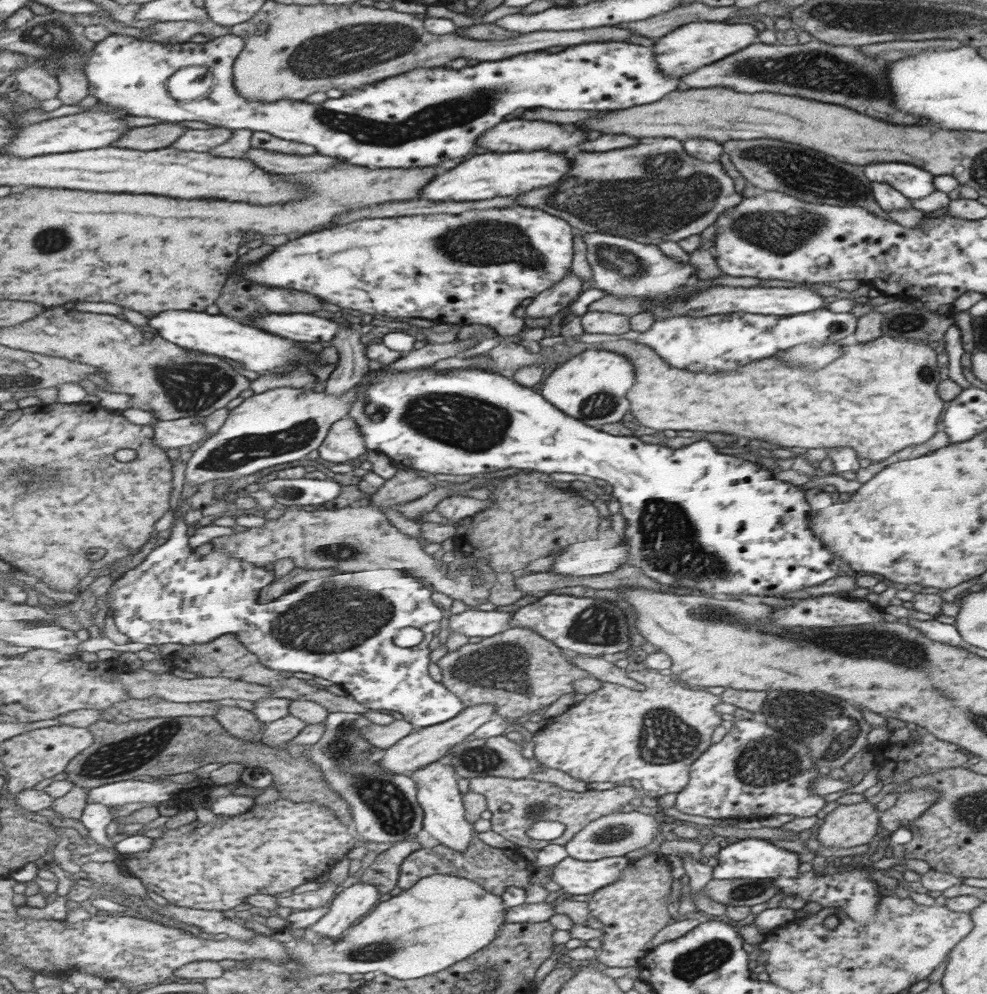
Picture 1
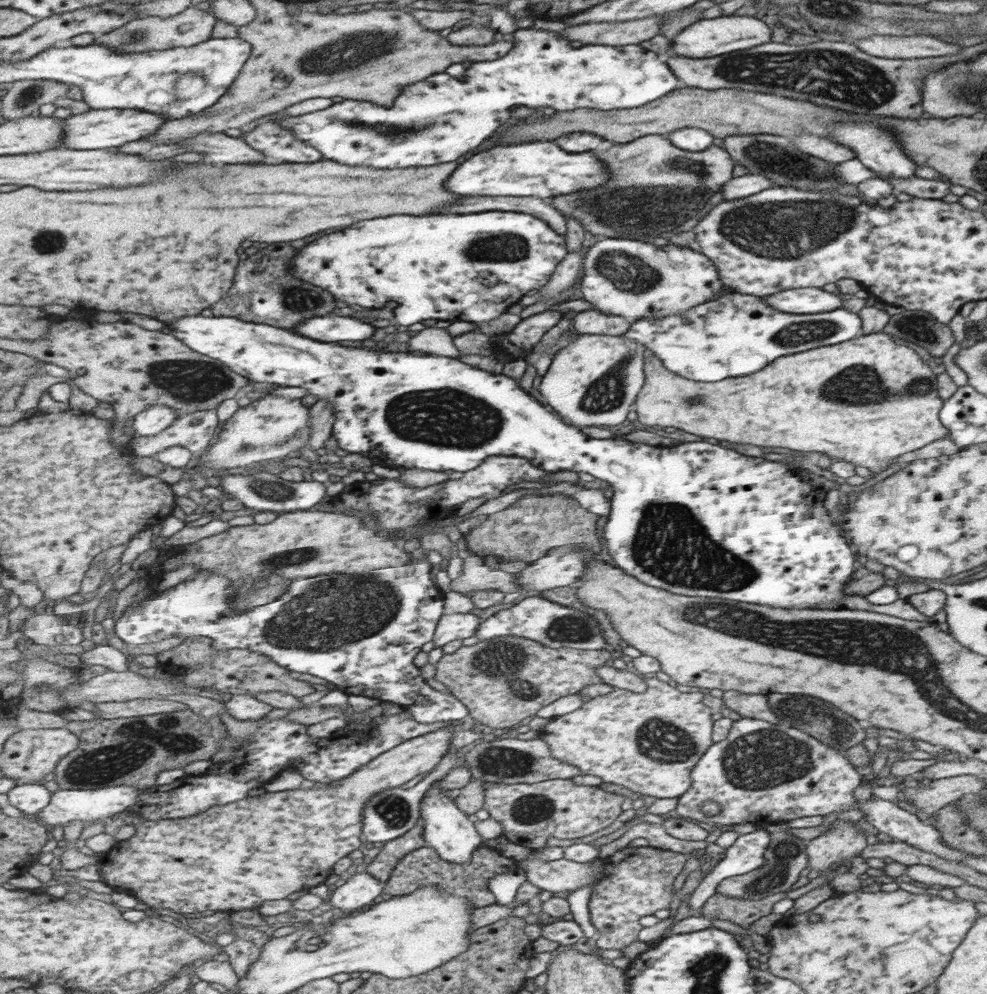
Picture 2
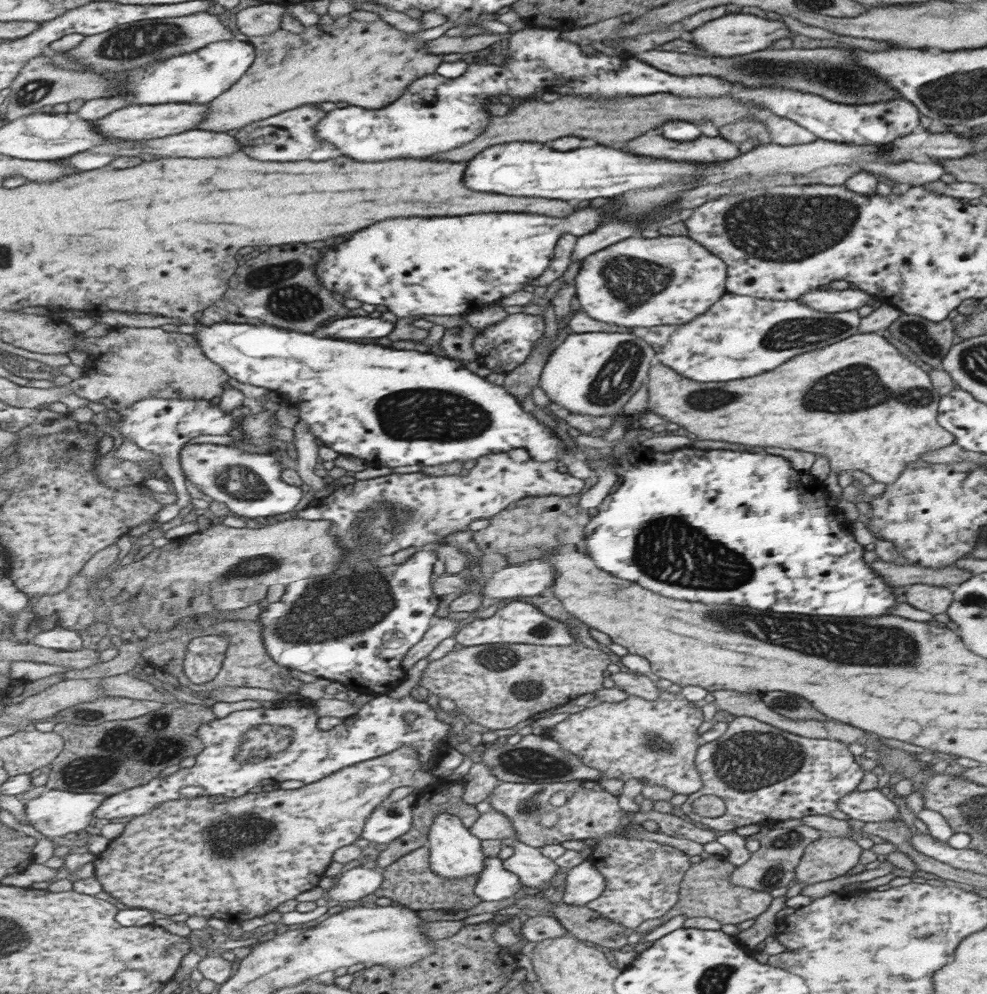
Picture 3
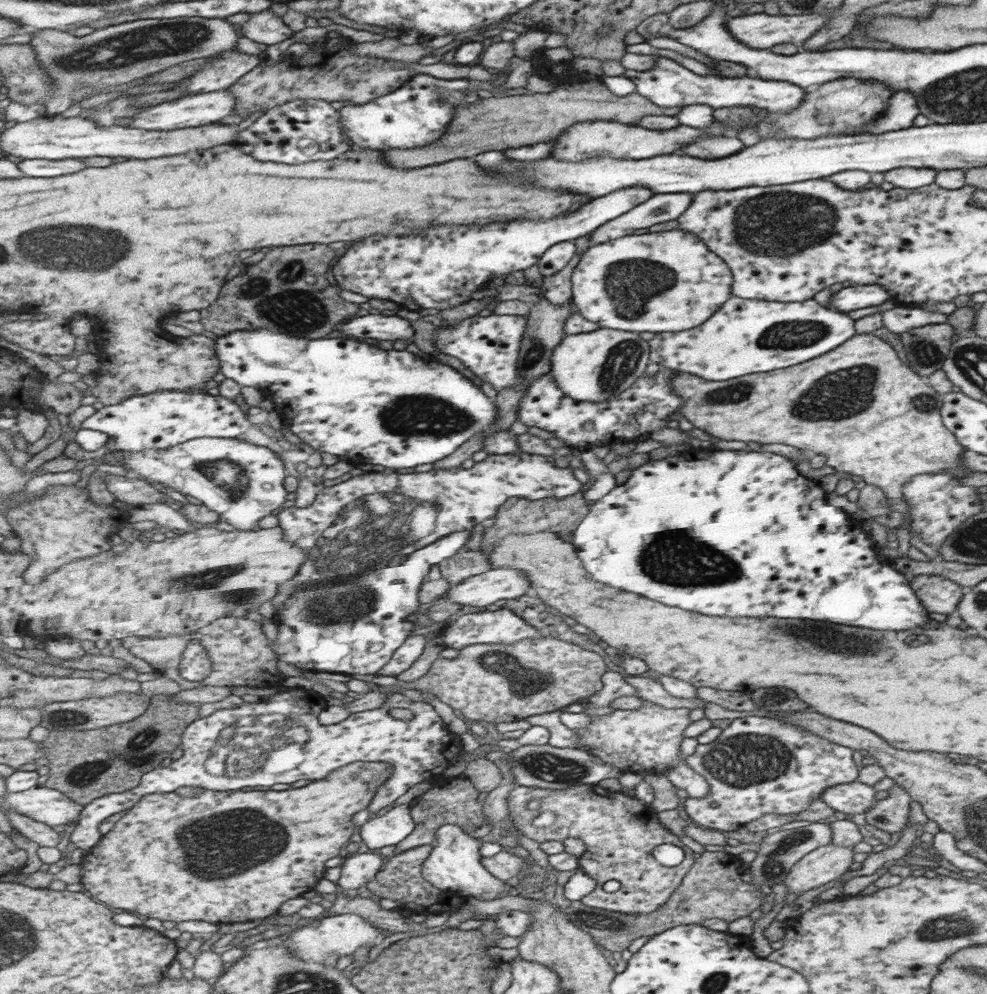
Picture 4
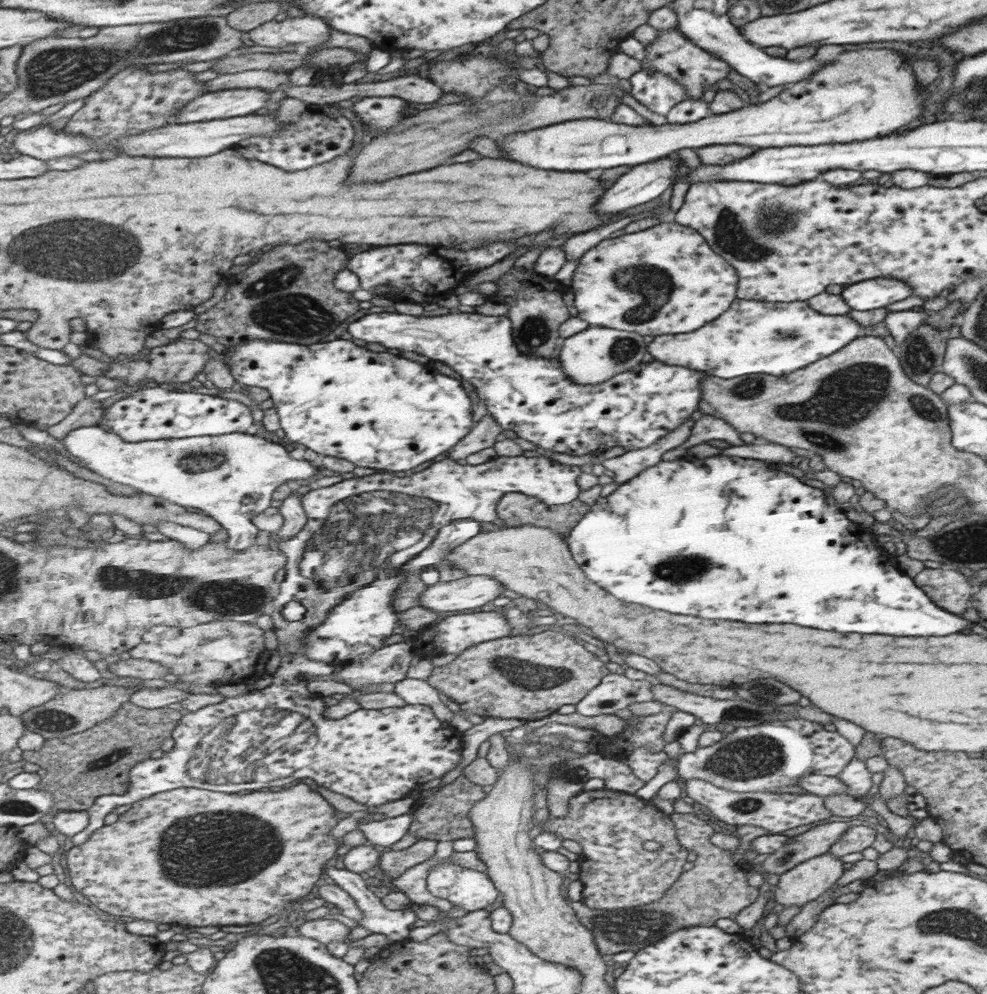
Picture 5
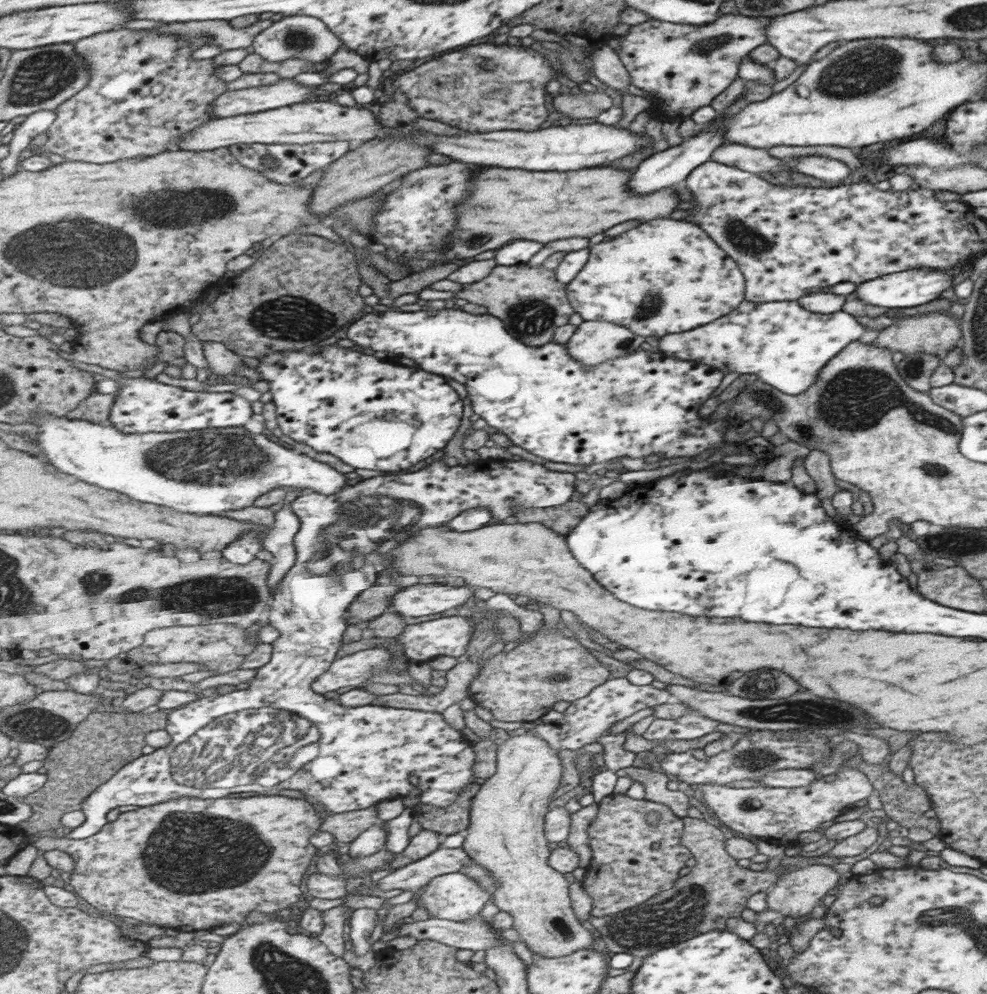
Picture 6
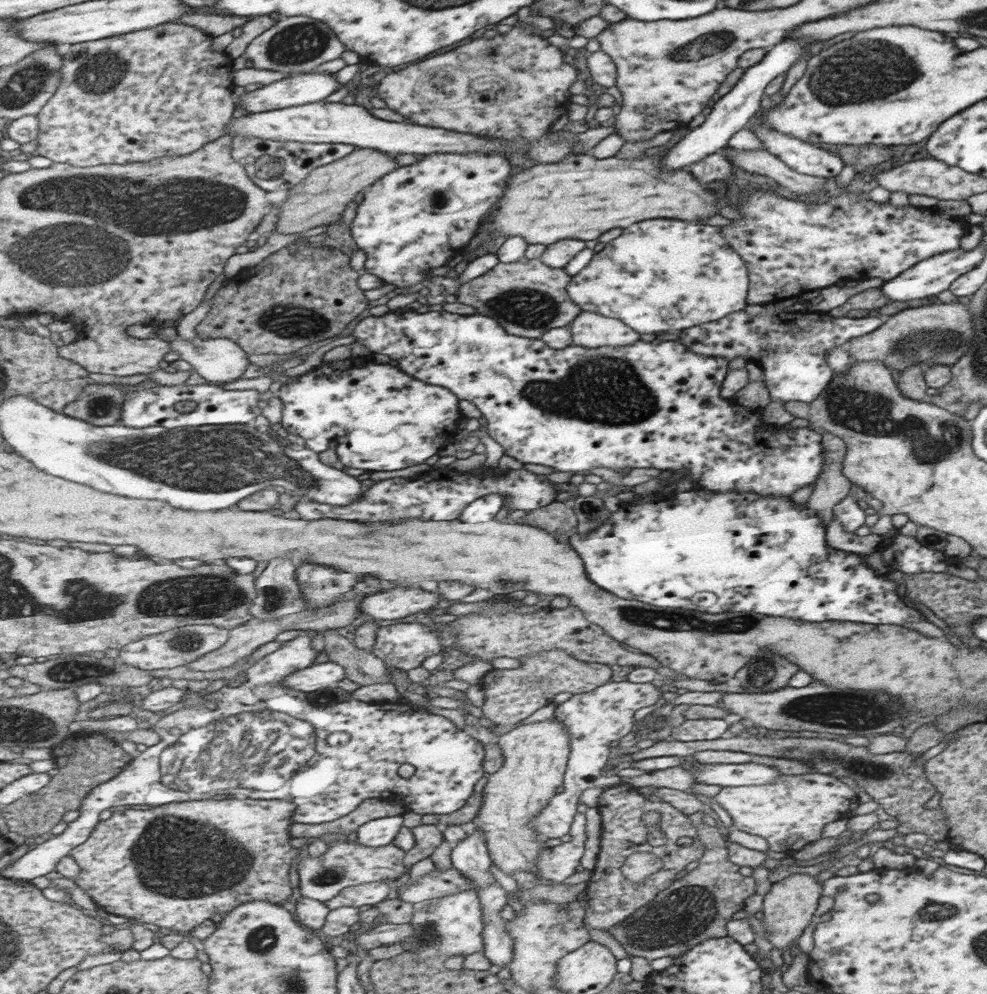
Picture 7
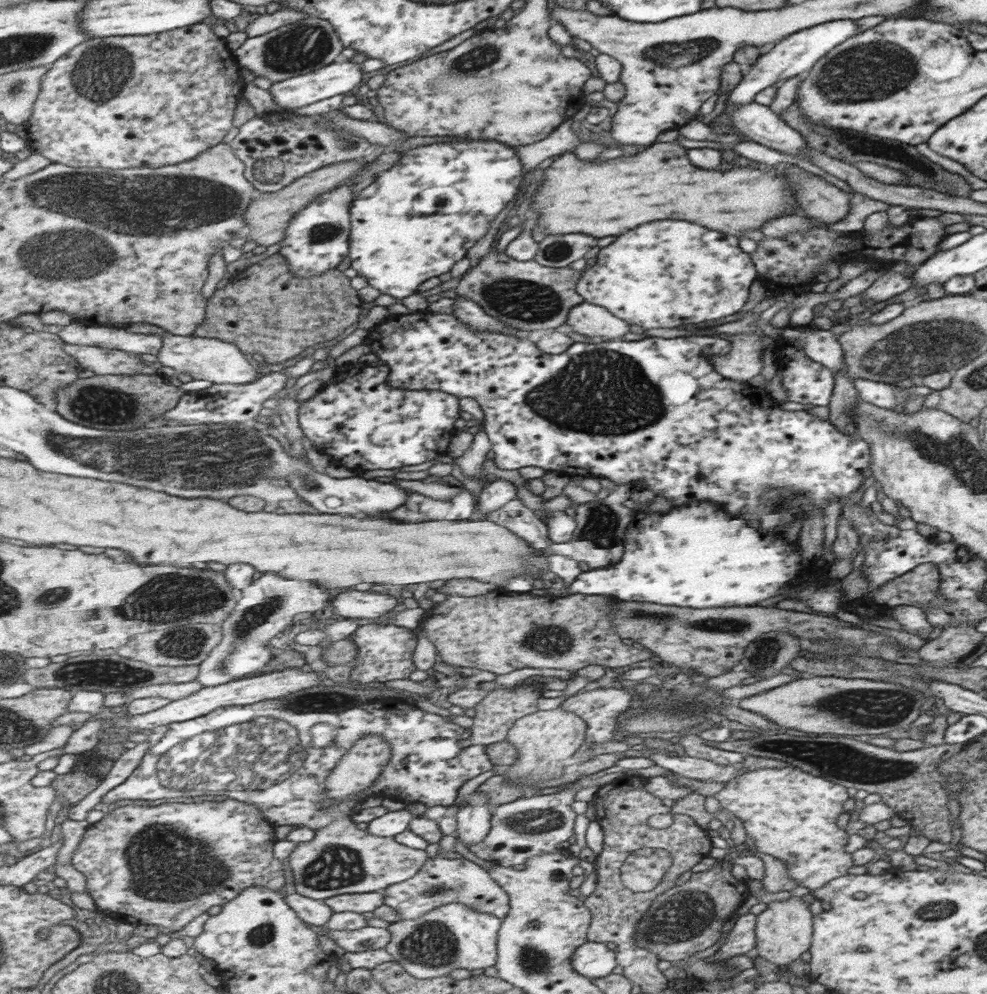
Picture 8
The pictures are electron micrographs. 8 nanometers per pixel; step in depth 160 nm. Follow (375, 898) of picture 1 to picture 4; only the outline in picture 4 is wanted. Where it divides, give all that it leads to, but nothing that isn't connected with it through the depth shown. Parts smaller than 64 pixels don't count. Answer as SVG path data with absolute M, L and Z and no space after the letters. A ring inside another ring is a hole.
M377 851L344 856L341 876L337 883L346 891L354 893L377 876L385 864L385 858Z

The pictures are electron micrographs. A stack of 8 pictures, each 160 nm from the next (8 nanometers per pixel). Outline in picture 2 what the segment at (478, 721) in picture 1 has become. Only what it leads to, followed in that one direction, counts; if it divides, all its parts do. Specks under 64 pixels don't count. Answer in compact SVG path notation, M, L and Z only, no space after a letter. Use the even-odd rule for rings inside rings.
M459 722L459 725L402 742L400 746L363 766L357 773L339 780L336 787L316 789L303 786L297 790L247 797L229 806L212 806L195 816L145 820L135 826L136 832L130 839L118 841L99 861L99 866L104 870L105 883L112 889L127 892L144 906L167 908L190 917L205 910L239 912L258 909L265 900L283 900L289 894L295 894L299 888L306 890L317 884L328 883L333 879L333 866L364 844L361 834L364 835L364 808L367 801L382 790L403 786L405 782L433 771L449 753L453 735L471 725Z

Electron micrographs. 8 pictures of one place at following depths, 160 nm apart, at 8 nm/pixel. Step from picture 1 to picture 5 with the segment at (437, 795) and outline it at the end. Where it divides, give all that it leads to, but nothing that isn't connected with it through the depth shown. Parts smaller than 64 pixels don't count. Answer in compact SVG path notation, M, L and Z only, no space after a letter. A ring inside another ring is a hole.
M447 861L440 865L435 865L428 874L429 890L439 898L446 898L454 905L473 912L485 909L493 901L499 898L499 891L493 886L492 879L485 872L461 866L453 861Z

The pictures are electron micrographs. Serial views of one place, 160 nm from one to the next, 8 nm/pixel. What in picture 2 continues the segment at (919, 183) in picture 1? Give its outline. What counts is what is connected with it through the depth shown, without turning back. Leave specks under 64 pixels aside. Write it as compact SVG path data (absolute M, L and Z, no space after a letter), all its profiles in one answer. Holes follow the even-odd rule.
M835 124L833 134L837 142L851 148L859 156L859 162L867 170L873 170L877 176L893 176L905 180L913 176L915 164L901 154L895 138L875 128L873 124Z

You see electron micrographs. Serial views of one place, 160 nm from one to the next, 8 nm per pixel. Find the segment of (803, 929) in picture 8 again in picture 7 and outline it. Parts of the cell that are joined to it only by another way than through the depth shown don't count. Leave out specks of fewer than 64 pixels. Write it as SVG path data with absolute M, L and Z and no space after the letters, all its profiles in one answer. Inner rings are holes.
M790 874L774 882L763 895L762 910L764 920L761 920L766 939L775 948L783 951L801 934L801 930L809 924L819 894L822 894L822 882L807 874Z

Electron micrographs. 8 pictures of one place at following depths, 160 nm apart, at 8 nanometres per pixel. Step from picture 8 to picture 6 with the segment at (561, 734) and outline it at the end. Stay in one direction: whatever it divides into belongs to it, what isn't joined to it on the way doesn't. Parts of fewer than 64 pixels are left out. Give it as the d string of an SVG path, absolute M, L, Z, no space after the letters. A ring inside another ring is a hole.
M515 736L496 748L497 766L495 773L485 779L477 789L470 812L470 826L464 843L467 854L488 872L494 880L491 898L494 905L513 918L510 933L518 937L534 954L534 957L557 958L575 953L576 950L590 948L593 937L591 932L577 922L569 898L567 880L560 871L548 865L548 838L543 838L543 816L547 812L551 794L561 780L561 762L557 750L551 750L540 737Z

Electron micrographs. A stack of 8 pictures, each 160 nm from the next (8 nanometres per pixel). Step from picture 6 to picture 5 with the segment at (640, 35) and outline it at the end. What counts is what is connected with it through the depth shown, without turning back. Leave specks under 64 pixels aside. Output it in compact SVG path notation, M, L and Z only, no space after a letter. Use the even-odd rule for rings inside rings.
M676 28L667 30L657 30L658 37L645 45L645 58L639 61L641 69L653 69L657 72L666 74L675 79L686 92L686 99L701 99L703 94L713 94L719 89L715 83L727 76L731 67L727 62L723 62L713 54L709 54L707 50L701 50L699 46L693 45L688 39L685 39ZM703 88L710 88L704 90Z

